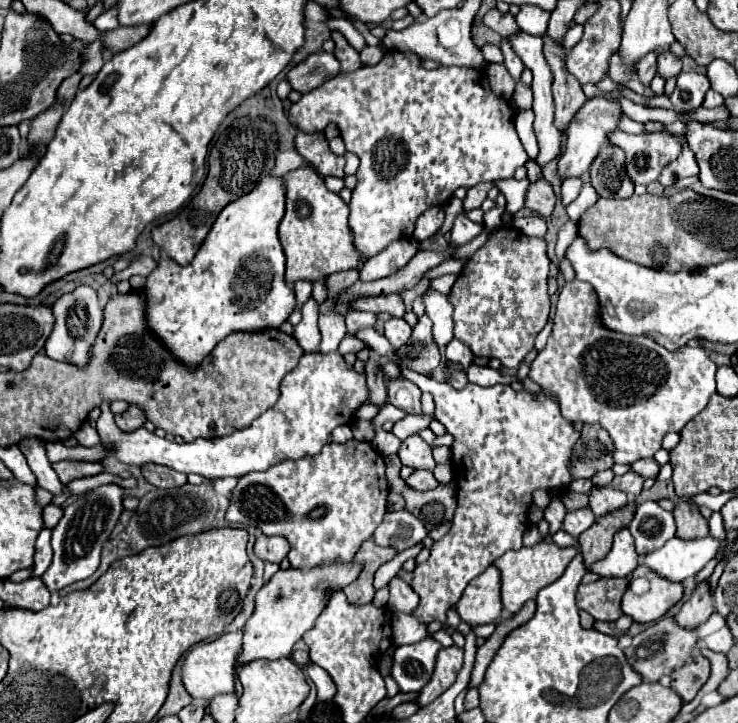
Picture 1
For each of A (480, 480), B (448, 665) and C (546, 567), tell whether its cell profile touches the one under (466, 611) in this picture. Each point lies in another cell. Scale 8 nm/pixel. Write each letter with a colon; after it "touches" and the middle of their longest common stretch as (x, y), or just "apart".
A: touches (470, 581)
B: apart
C: touches (500, 588)

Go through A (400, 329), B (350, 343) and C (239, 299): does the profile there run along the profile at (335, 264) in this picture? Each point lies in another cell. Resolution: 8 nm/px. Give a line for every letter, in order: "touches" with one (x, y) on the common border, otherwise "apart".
A: apart
B: apart
C: touches (277, 234)

